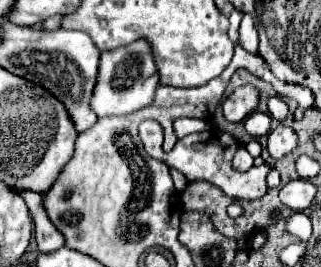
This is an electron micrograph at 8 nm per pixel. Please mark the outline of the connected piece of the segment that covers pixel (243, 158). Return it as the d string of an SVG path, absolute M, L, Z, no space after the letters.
M239 147L239 149L237 149L237 153L235 153L235 157L233 157L233 167L235 167L237 171L249 171L249 169L253 167L253 157L247 153L245 147Z

